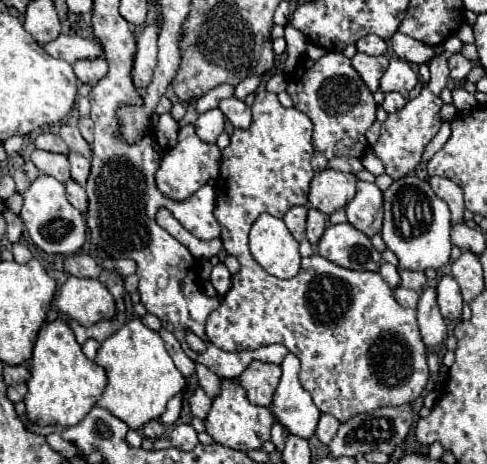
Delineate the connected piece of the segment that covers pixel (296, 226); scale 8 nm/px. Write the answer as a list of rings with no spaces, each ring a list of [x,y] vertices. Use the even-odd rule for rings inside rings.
[[[291,206],[285,214],[285,224],[297,242],[305,238],[305,222],[307,222],[307,206]]]

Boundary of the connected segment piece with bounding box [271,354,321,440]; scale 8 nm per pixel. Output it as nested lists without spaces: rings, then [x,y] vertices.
[[[287,354],[281,368],[283,374],[273,394],[271,412],[289,434],[309,440],[315,434],[321,412],[313,404],[311,394],[299,382],[299,358]]]

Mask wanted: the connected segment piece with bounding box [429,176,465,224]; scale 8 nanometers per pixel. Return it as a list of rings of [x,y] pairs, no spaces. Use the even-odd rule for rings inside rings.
[[[433,176],[433,178],[429,178],[429,184],[431,184],[433,192],[437,194],[437,198],[447,202],[447,206],[451,210],[451,222],[453,224],[463,222],[463,210],[465,210],[465,206],[463,206],[463,190],[455,182],[451,182],[449,178]]]

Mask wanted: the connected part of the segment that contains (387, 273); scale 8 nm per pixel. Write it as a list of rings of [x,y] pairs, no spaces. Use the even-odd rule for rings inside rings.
[[[383,262],[381,268],[379,268],[379,274],[383,276],[383,280],[391,286],[391,288],[397,288],[401,284],[401,276],[399,276],[399,270],[393,266],[393,264],[387,264]]]

